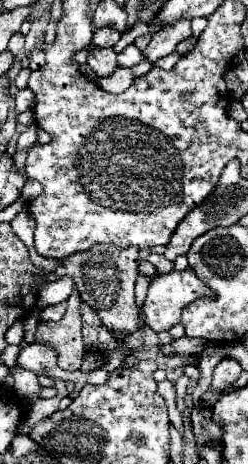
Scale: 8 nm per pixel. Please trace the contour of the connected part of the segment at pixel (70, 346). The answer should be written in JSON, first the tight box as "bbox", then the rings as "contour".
{"bbox":[35,289,85,371],"contour":[[[75,289],[67,299],[67,313],[61,321],[39,323],[35,341],[45,343],[57,351],[57,365],[65,371],[77,371],[85,357],[85,345],[81,339],[81,297]]]}

